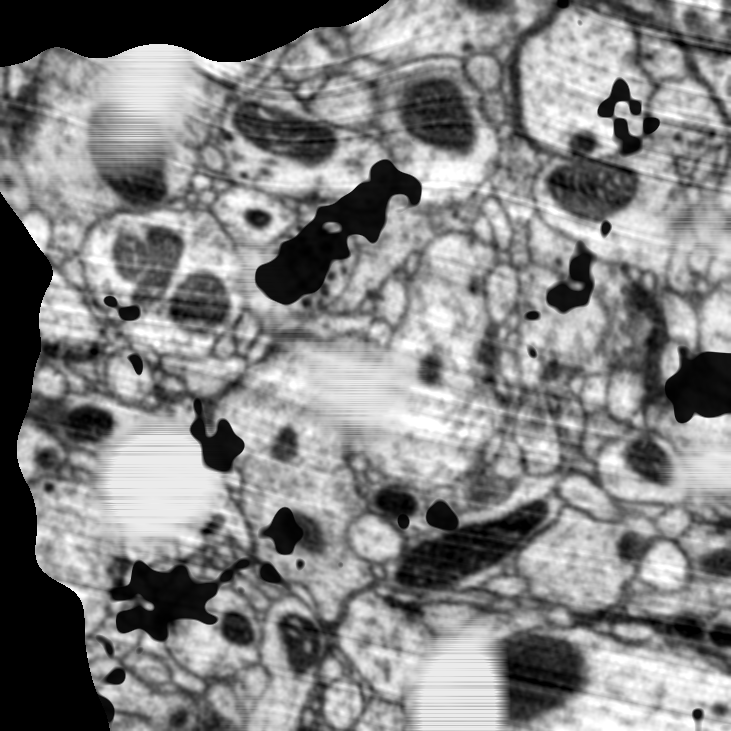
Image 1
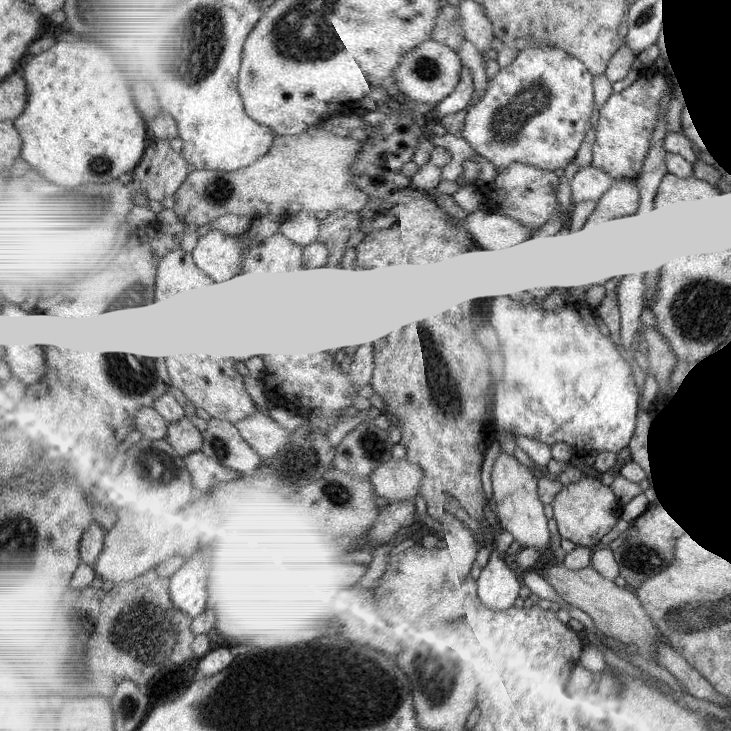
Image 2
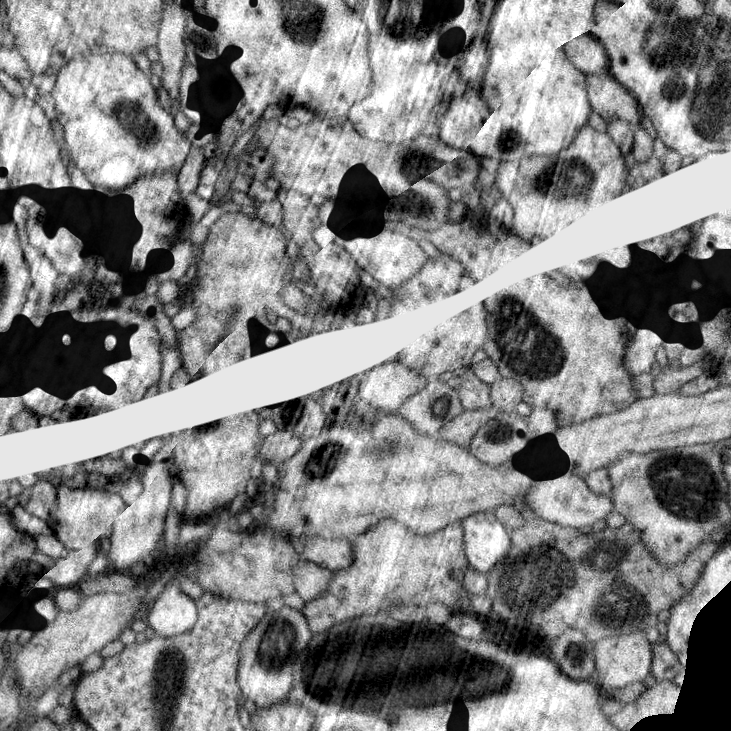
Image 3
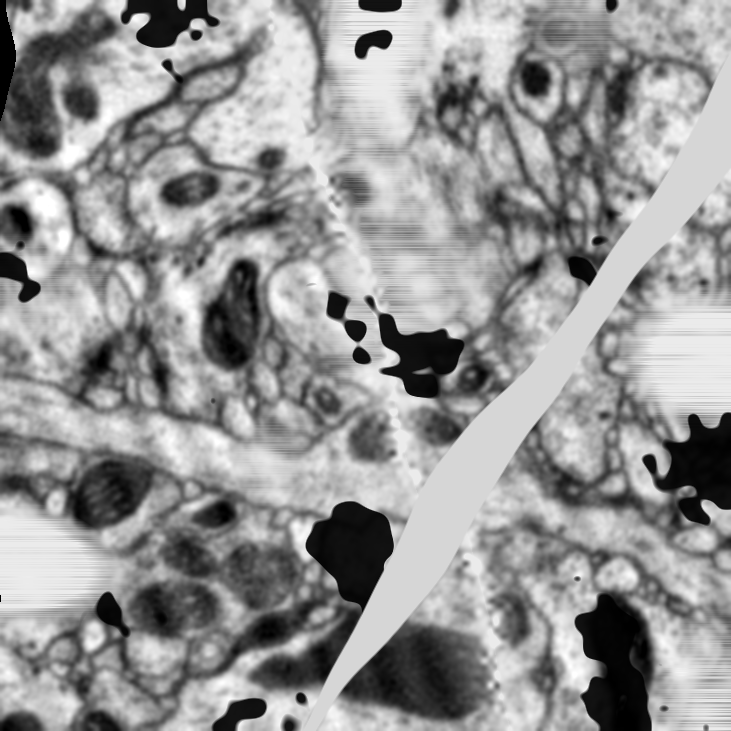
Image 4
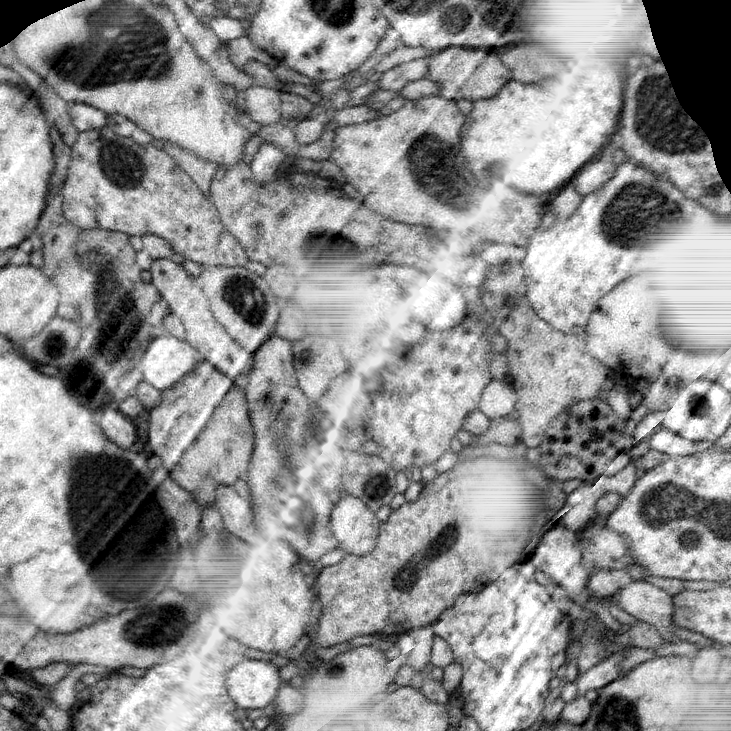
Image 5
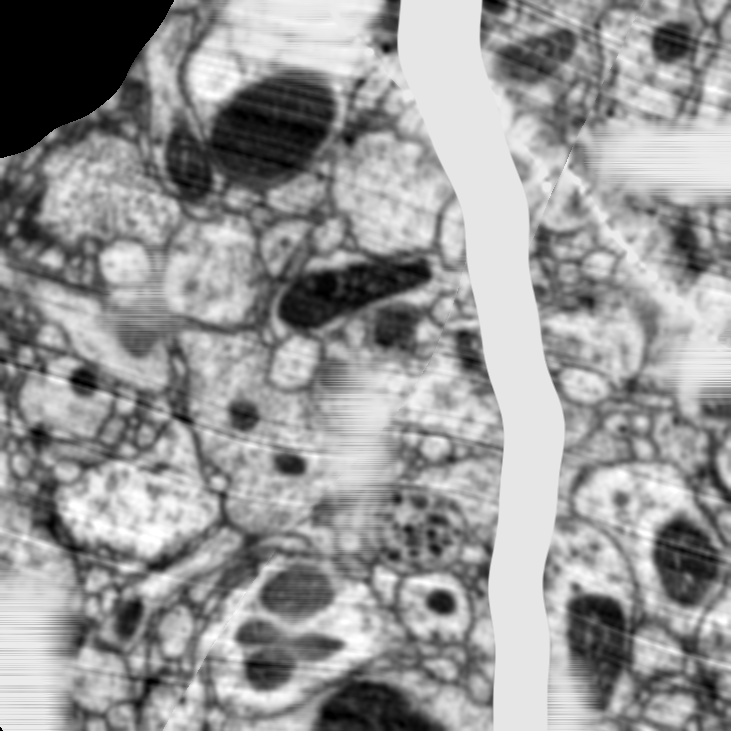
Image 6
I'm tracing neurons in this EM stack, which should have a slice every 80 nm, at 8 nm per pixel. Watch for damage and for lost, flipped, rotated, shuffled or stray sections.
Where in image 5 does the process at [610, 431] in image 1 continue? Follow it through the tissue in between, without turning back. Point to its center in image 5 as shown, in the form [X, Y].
[293, 327]

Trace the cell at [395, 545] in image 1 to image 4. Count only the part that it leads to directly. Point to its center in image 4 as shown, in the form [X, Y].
[465, 405]

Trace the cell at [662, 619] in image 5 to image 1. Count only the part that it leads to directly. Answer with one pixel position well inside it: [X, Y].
[127, 376]

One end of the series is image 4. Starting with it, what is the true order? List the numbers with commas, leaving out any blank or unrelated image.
4, 3, 2, 5, 6, 1

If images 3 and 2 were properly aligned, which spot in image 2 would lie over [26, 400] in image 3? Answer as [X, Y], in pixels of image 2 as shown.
[627, 437]

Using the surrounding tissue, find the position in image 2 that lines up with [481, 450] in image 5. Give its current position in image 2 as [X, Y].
[343, 253]

